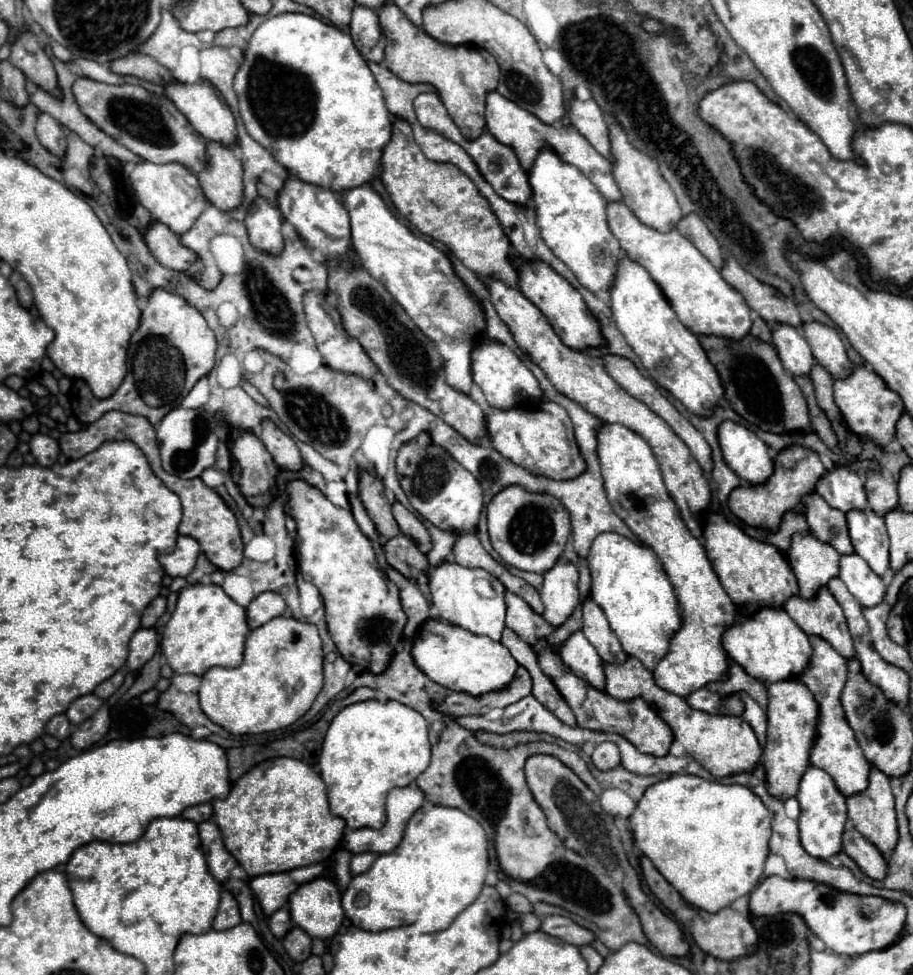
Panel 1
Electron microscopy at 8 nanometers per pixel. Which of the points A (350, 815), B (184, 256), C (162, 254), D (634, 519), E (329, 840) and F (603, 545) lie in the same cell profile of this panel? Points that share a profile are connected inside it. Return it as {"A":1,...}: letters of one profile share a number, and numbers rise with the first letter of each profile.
{"A":1,"B":2,"C":2,"D":3,"E":4,"F":5}

